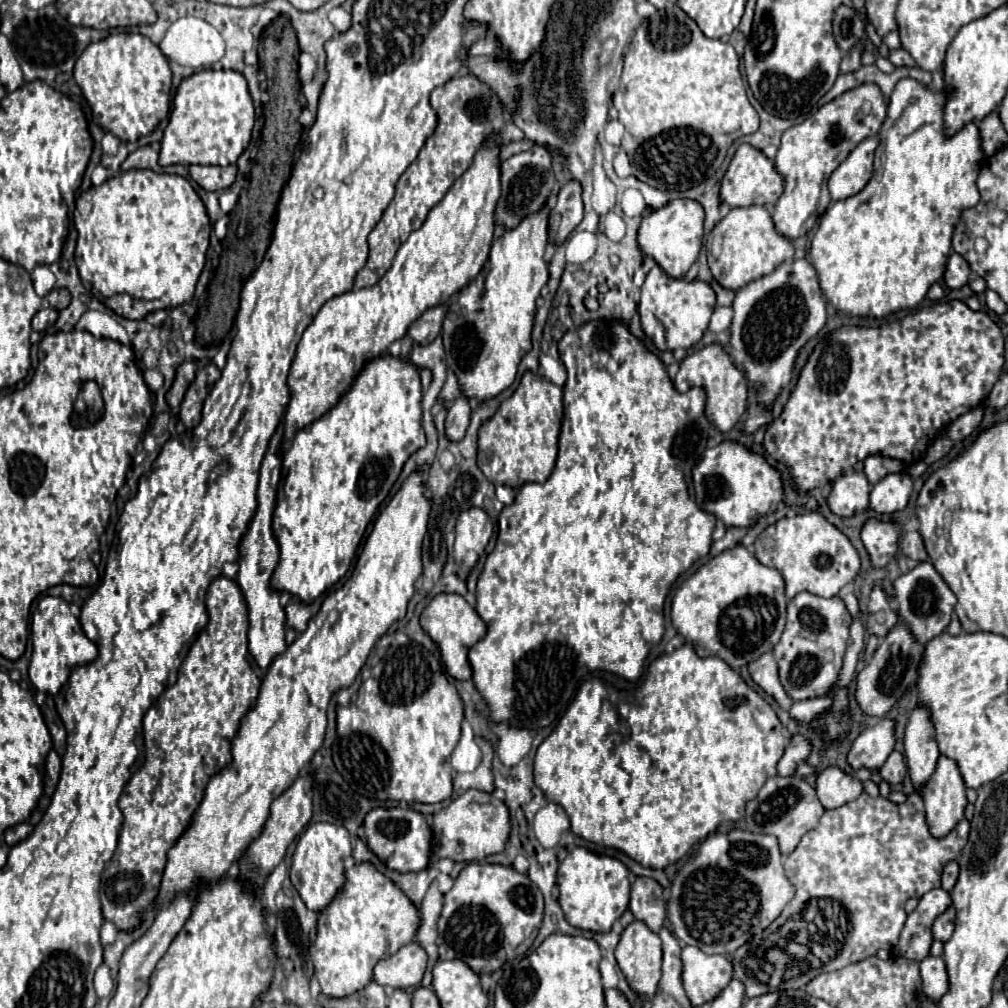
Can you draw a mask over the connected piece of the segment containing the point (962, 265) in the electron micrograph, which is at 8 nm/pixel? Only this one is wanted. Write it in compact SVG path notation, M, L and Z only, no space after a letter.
M953 252L947 262L947 270L945 270L945 278L943 278L947 288L951 288L951 290L963 288L969 280L969 274L971 274L971 270L969 270L967 260L963 260L963 256Z

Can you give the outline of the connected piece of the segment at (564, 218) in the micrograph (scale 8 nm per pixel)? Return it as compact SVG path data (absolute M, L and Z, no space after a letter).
M567 180L559 194L557 194L557 202L555 202L555 212L561 214L561 226L559 232L555 236L555 242L561 244L567 240L567 236L579 226L579 222L583 220L583 200L581 200L581 184L577 180Z

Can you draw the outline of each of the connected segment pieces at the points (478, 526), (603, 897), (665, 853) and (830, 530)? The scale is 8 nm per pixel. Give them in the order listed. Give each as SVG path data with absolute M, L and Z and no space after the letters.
M481 508L461 512L455 526L455 543L452 554L457 564L473 568L484 554L489 538L494 532L494 522Z
M573 848L557 872L559 904L571 926L591 932L609 932L613 922L629 906L629 870L615 858L591 854L587 848Z
M683 644L675 652L663 654L655 662L651 662L647 678L635 692L627 694L627 698L619 692L607 692L605 684L599 678L583 682L571 708L567 708L563 720L559 720L557 728L537 750L535 784L543 790L547 800L563 806L563 810L567 812L569 822L571 822L571 832L575 836L581 836L593 844L621 850L629 858L639 862L641 866L665 870L667 866L681 860L693 848L693 844L703 840L707 834L715 832L721 822L741 820L745 816L745 804L759 794L759 790L767 782L767 778L777 774L775 768L777 768L777 762L781 760L783 752L785 752L783 726L781 726L775 710L771 708L771 704L765 702L753 688L749 688L739 674L735 674L731 668L727 668L727 664L723 664L723 660L719 660L717 656L699 658L693 652L691 644Z
M819 512L781 518L769 530L763 530L755 540L755 556L765 566L775 566L785 580L785 596L793 600L799 592L809 592L823 598L839 596L841 588L859 576L861 560L849 538L827 522Z

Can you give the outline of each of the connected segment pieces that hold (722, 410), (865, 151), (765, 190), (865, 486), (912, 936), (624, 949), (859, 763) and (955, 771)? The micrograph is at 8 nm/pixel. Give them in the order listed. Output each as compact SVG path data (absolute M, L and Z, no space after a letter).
M717 344L705 346L701 350L695 350L693 354L689 354L681 366L679 372L673 380L673 386L677 392L687 392L689 388L703 388L707 392L707 404L705 404L705 414L707 420L719 430L719 432L729 432L743 416L745 408L747 408L747 380L745 376L733 366L731 358L727 352L723 352Z
M877 136L859 142L857 148L847 156L847 160L831 174L829 192L835 202L855 196L865 188L873 174L873 158L877 146L879 146Z
M741 144L721 180L721 192L719 192L721 200L727 202L731 208L753 206L753 204L771 208L779 200L781 194L783 194L783 178L775 170L773 162L769 158L765 158L761 150L757 150L749 144Z
M847 472L833 482L827 504L837 516L855 516L869 508L869 492L871 488L865 474Z
M937 888L927 892L919 900L919 906L907 916L905 928L901 930L901 938L895 946L895 954L907 956L915 962L923 960L929 954L931 942L933 942L931 924L949 906L951 906L951 896L945 890Z
M635 920L631 922L623 934L621 934L621 940L615 948L615 958L617 958L617 964L621 968L621 972L625 974L627 982L629 982L629 988L639 996L639 1000L651 1000L657 992L657 984L659 984L659 978L661 978L661 940L655 932L651 932L643 922Z
M883 718L877 726L869 726L857 736L847 754L847 762L853 770L881 770L881 766L893 752L893 744L893 722L889 718Z
M939 756L937 770L921 792L927 810L927 826L933 838L945 838L965 818L965 784L957 764Z

